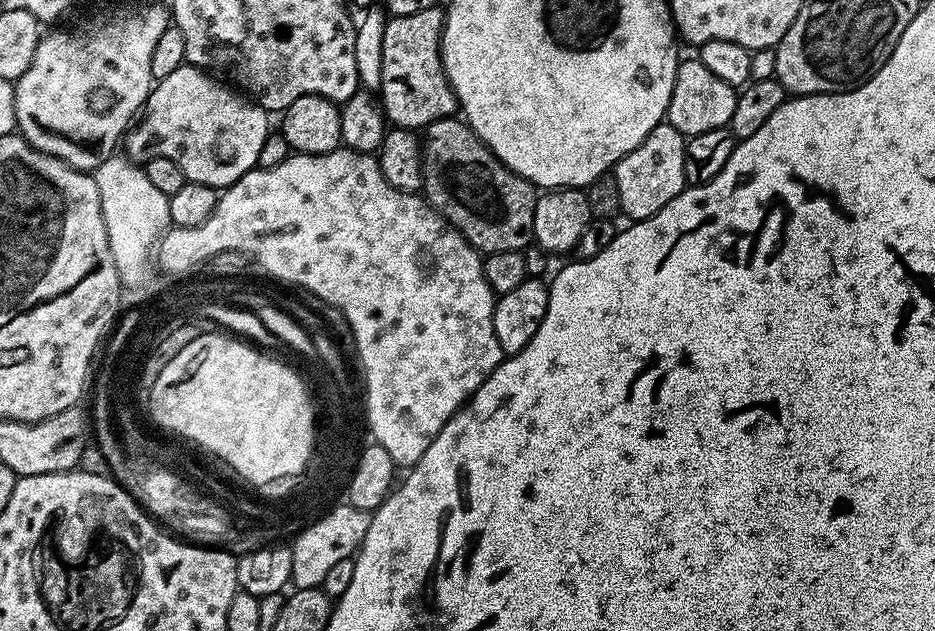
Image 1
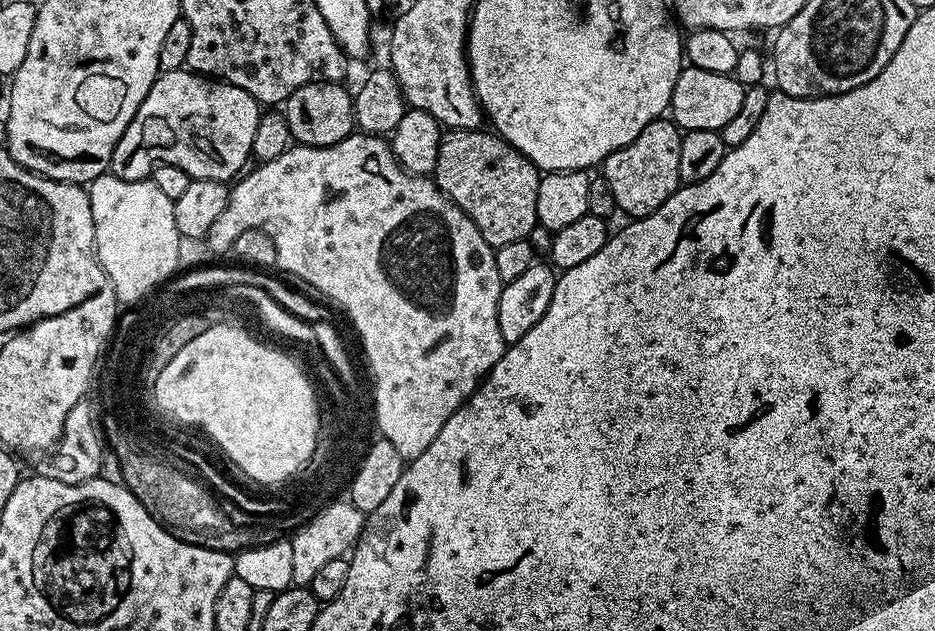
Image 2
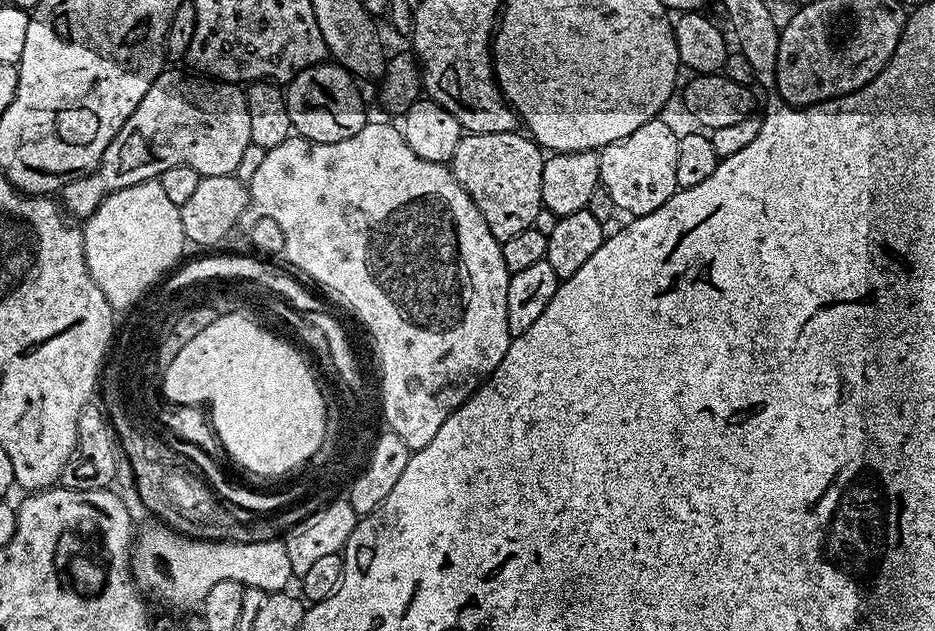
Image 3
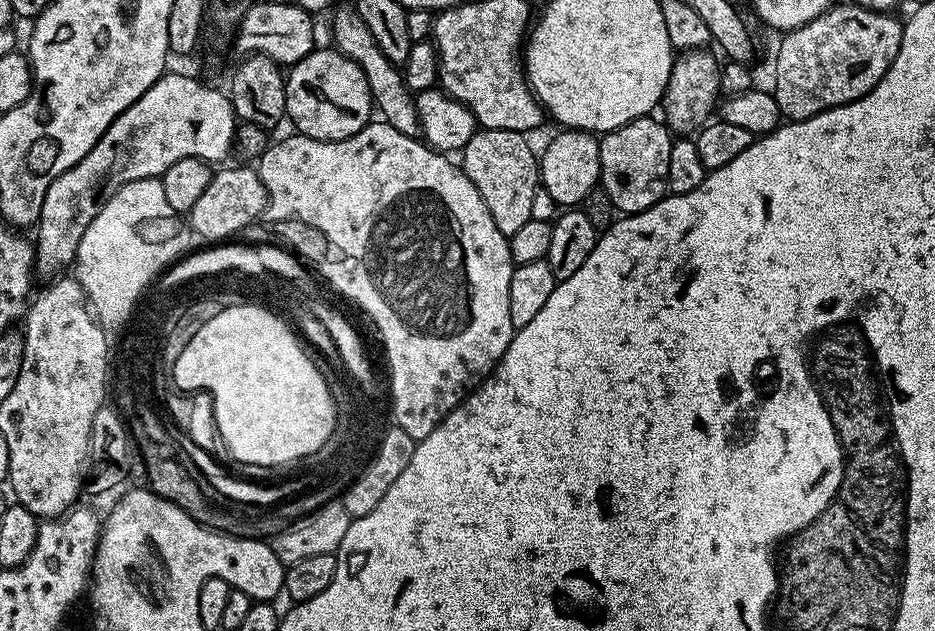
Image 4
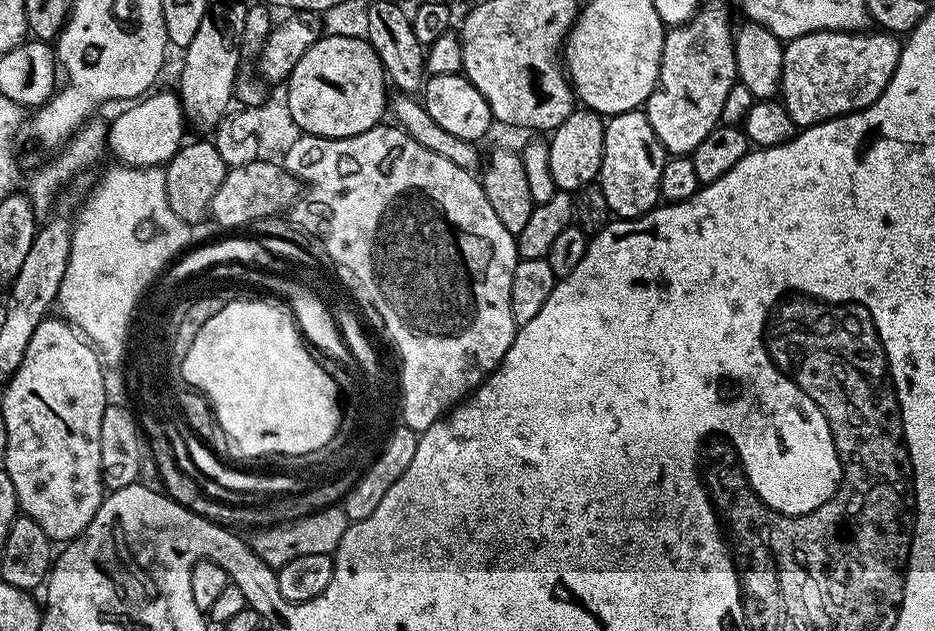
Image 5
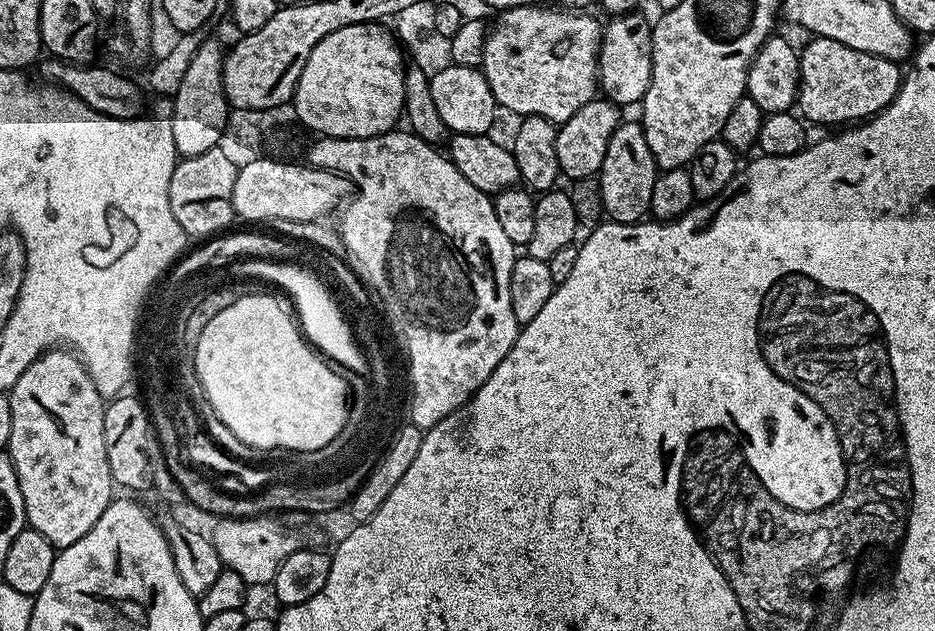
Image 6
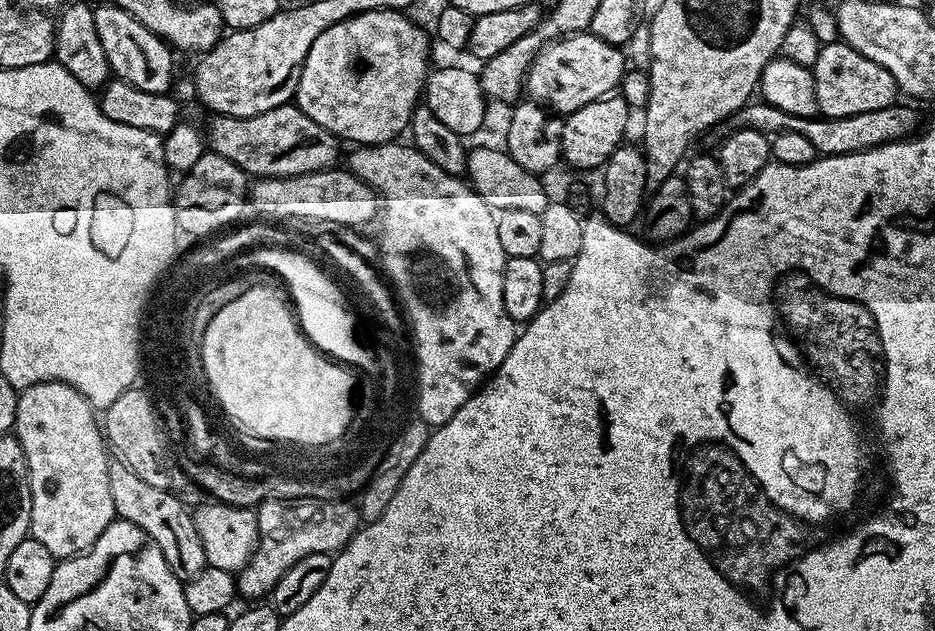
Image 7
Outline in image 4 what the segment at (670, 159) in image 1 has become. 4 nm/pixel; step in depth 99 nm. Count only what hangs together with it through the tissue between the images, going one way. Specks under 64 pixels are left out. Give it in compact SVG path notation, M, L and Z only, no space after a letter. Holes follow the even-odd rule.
M641 118L603 133L600 140L600 184L620 214L653 208L668 192L673 133L659 119Z

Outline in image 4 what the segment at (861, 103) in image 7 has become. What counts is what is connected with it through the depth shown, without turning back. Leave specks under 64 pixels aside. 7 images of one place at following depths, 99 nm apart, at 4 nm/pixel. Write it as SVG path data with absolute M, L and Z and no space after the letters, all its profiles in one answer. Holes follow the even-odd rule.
M855 2L848 4L837 3L835 6L827 8L822 15L814 18L810 22L806 22L801 28L794 28L791 32L783 37L784 41L780 44L780 49L776 52L776 88L774 87L774 95L778 106L780 107L781 117L787 118L789 121L809 120L812 116L817 116L820 112L825 112L831 108L837 108L843 104L849 104L855 100L861 100L867 96L870 90L874 90L874 86L878 86L880 79L886 74L886 70L890 70L890 66L894 62L894 58L898 54L898 50L902 46L902 34L904 33L904 24L895 20L895 15L887 12L875 12L874 10L866 10L859 8Z

